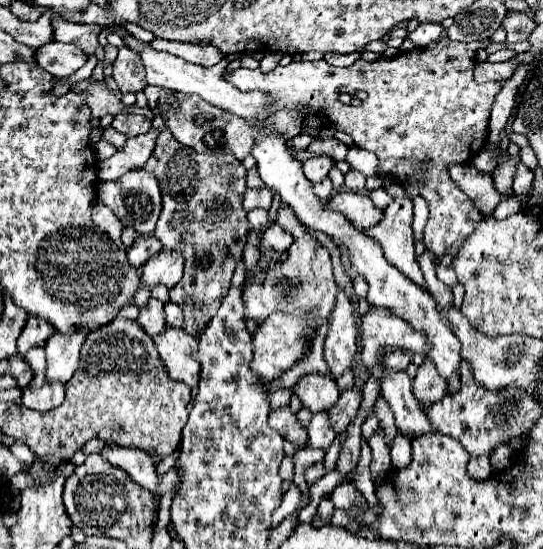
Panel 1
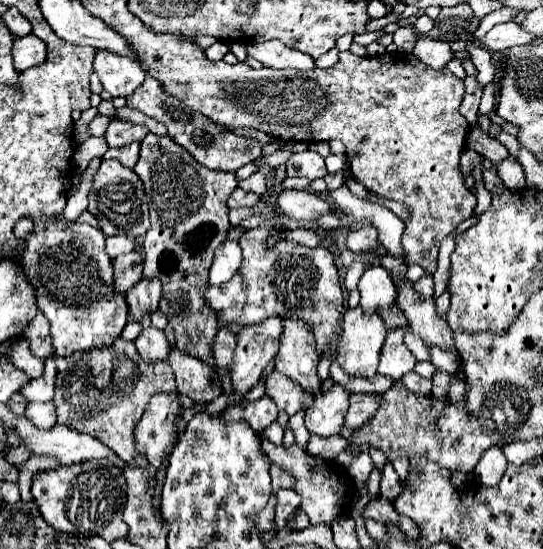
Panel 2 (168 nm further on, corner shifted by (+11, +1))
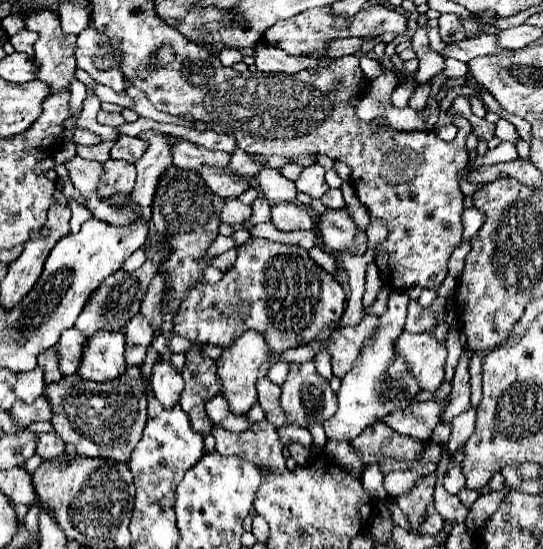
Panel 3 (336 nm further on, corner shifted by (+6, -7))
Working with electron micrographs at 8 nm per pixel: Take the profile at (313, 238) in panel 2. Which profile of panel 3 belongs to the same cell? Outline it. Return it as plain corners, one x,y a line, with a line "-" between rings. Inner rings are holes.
315,246
315,248
309,250
309,256
311,256
317,264
321,264
321,268
325,268
325,270
331,272
331,274
335,274
335,268
337,268
337,266
335,266
335,258
333,258
331,252

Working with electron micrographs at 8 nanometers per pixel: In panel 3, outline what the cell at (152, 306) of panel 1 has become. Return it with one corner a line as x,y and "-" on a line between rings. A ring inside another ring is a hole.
159,356
157,364
153,364
151,390
165,408
171,408
173,404
179,402
179,394
183,390
181,372
173,368
173,364
167,362
163,356

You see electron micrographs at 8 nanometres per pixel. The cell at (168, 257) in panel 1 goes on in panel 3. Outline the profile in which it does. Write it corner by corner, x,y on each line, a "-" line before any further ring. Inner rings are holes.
141,314
133,316
133,320
129,320
129,324
125,326
125,338
127,346
135,344
149,346
153,340
153,328
149,328
149,320
145,320

